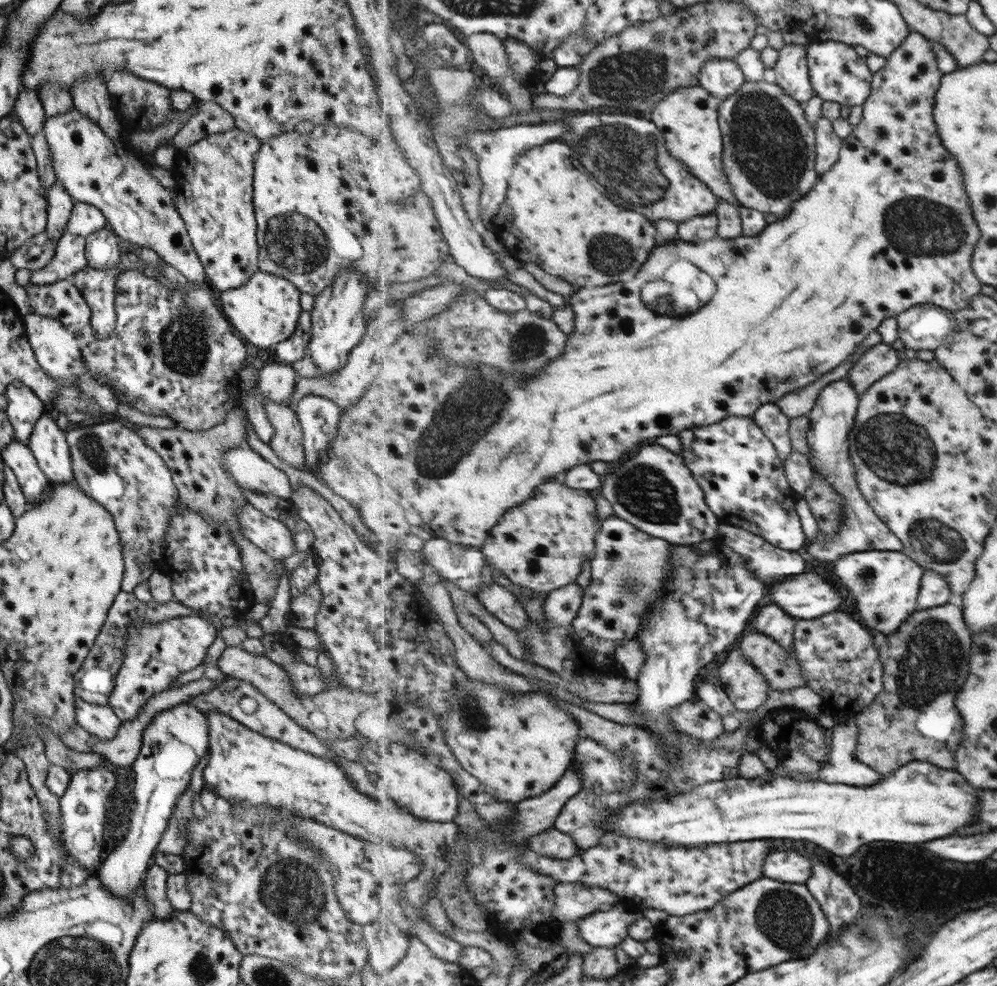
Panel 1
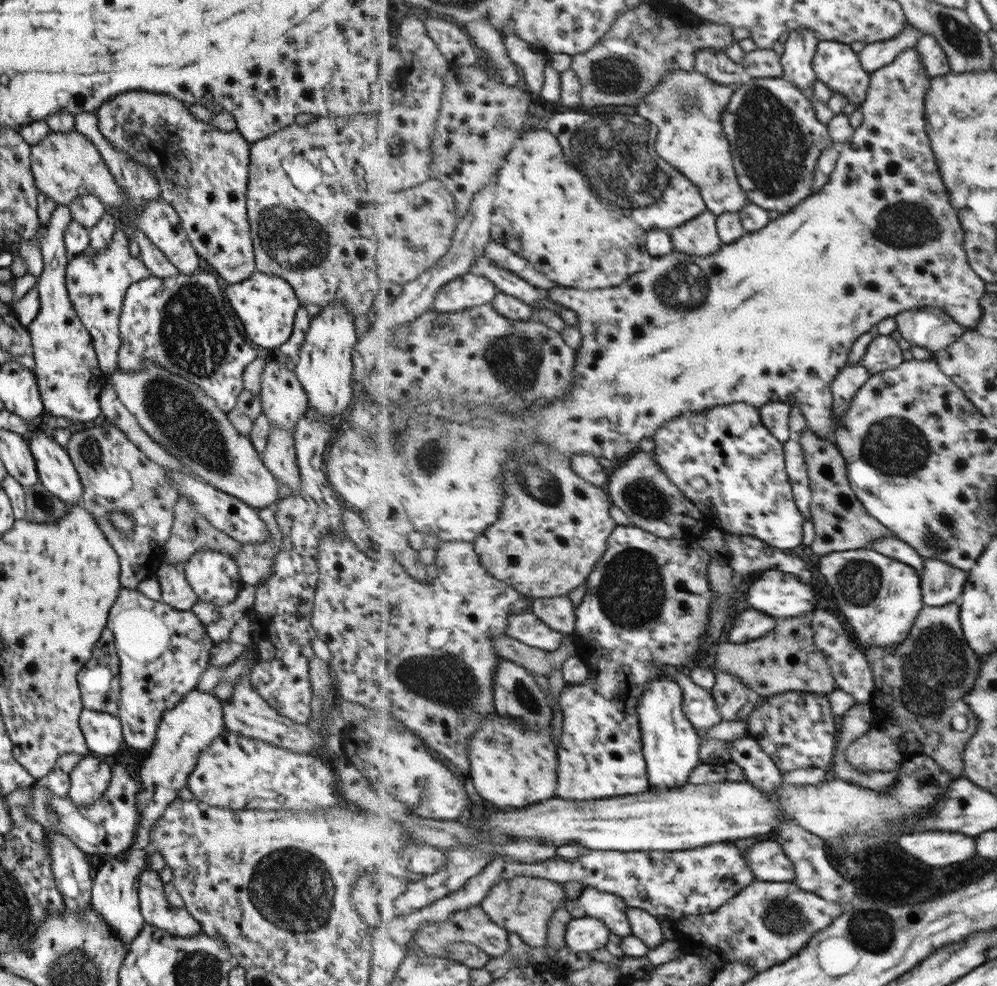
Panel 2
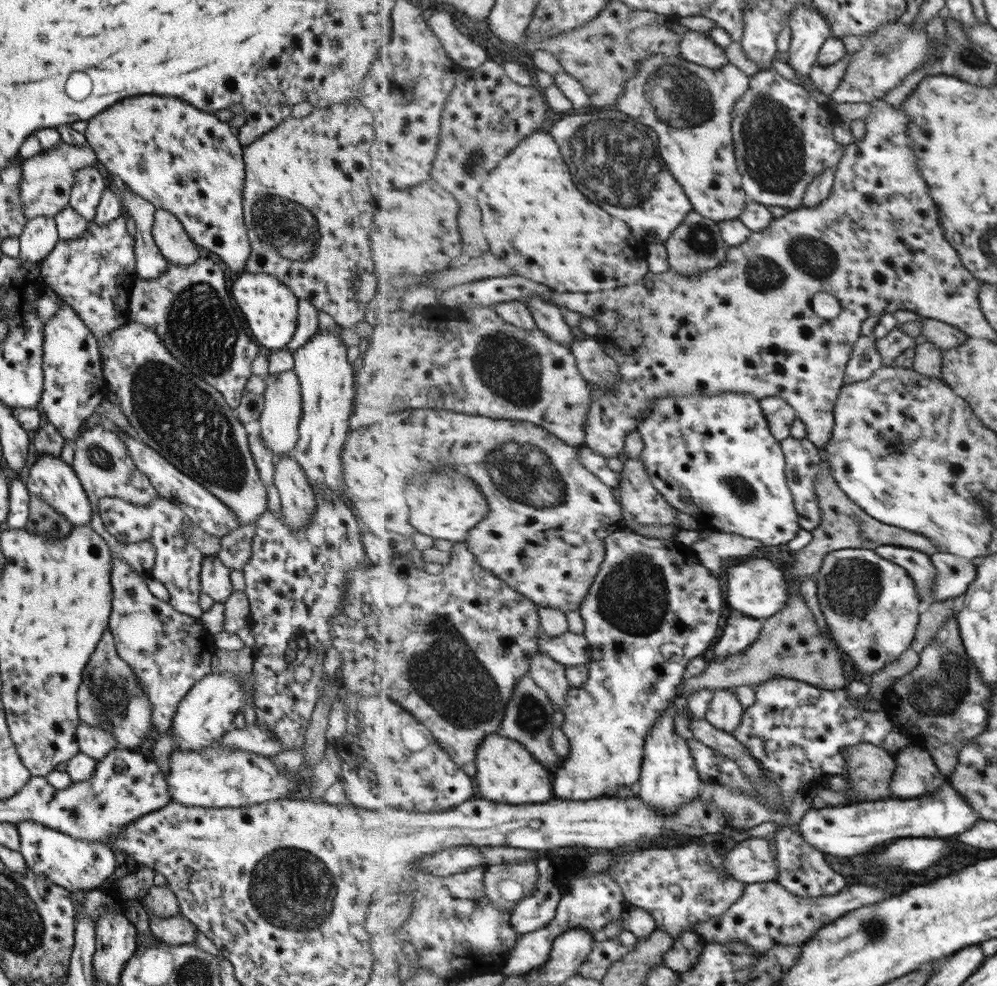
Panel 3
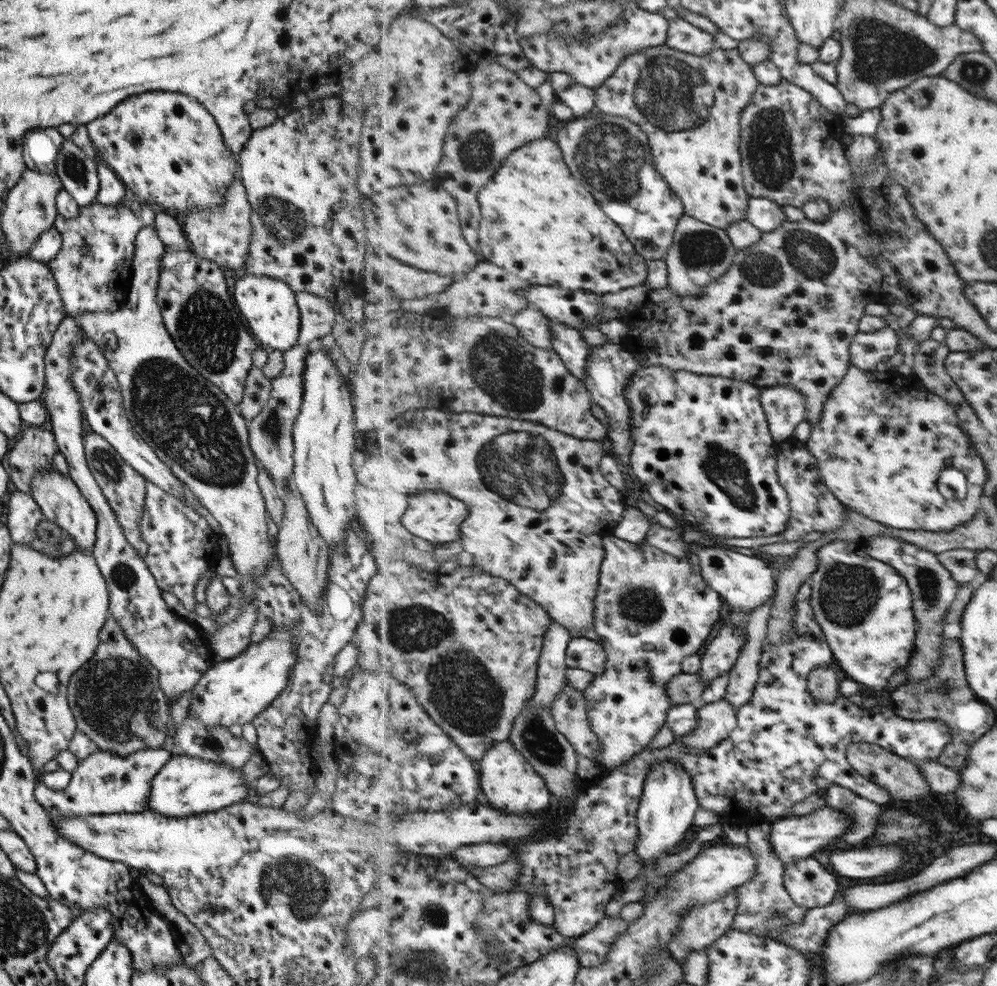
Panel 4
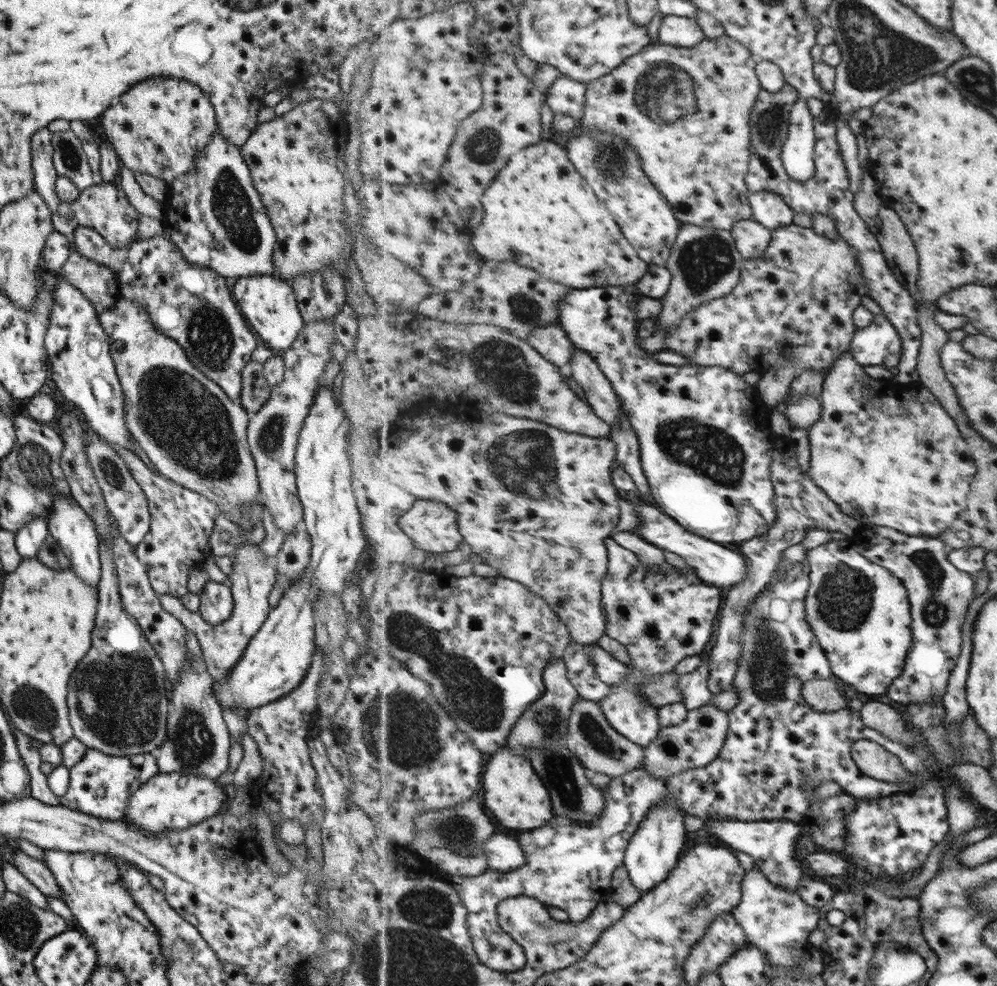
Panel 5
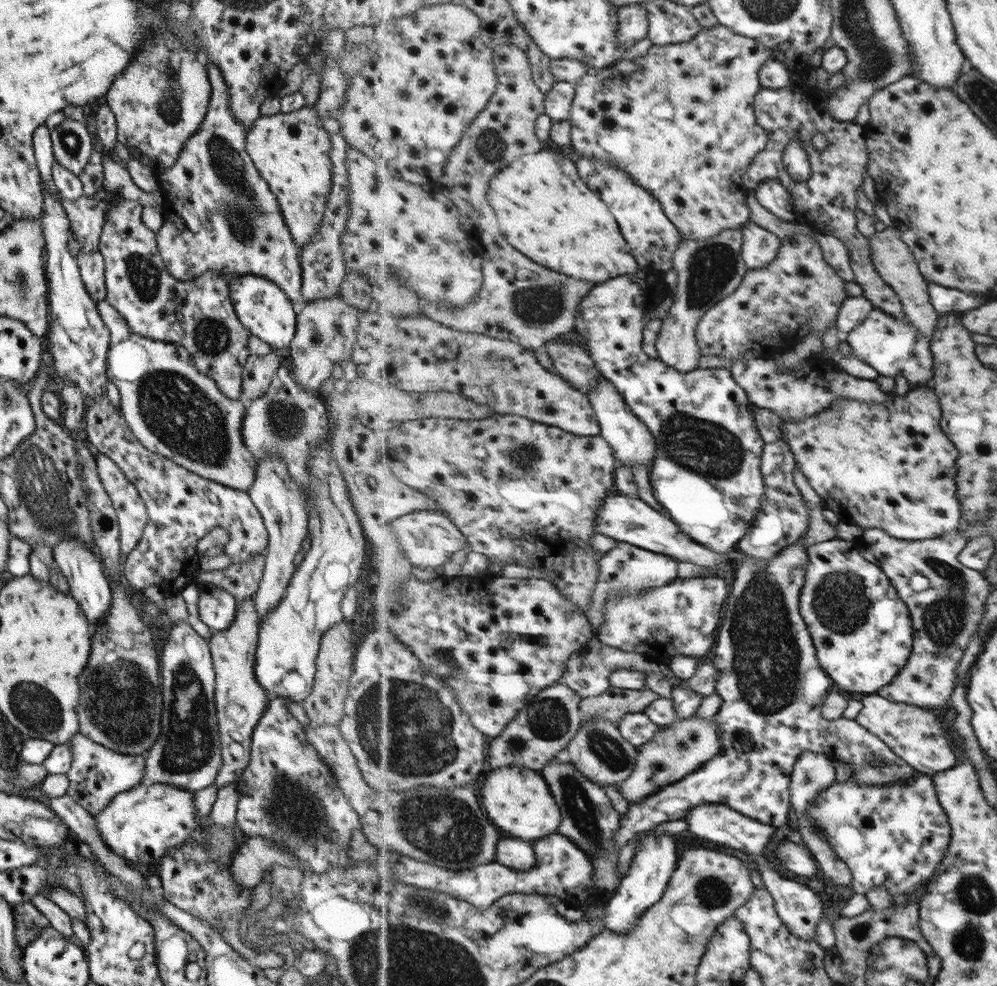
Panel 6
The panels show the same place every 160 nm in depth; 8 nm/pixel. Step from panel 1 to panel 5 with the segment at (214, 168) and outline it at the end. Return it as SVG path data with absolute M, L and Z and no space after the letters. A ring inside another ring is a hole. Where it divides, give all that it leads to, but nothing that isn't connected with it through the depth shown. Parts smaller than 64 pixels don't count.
M168 76L142 80L112 100L100 115L100 126L121 167L146 172L166 184L194 168L194 158L217 130L213 107L200 88Z

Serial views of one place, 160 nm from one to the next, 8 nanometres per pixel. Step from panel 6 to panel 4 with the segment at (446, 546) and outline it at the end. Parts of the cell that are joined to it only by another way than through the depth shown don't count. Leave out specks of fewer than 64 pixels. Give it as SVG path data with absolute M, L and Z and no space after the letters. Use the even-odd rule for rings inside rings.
M421 492L421 494L410 495L408 508L401 516L400 522L407 527L415 536L426 539L431 544L445 544L455 542L462 538L462 524L470 515L470 508L463 500L449 496L445 492Z

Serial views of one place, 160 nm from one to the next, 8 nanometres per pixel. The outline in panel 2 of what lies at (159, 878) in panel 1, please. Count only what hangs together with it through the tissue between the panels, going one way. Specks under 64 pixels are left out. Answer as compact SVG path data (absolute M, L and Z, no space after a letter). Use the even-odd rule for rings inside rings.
M147 868L139 873L137 900L145 923L155 925L171 936L188 937L202 932L199 923L183 908L167 904L159 872Z

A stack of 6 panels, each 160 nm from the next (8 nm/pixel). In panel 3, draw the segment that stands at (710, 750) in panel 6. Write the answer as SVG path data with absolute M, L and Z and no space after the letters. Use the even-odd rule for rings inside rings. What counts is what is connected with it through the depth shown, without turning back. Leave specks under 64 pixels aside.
M716 689L706 719L725 732L735 732L742 723L746 708L732 689Z

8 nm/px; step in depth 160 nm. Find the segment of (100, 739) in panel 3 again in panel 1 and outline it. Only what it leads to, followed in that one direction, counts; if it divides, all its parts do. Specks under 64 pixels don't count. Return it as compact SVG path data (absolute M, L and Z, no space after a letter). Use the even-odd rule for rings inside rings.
M79 697L74 698L74 722L101 740L111 740L121 723L108 705L89 704Z

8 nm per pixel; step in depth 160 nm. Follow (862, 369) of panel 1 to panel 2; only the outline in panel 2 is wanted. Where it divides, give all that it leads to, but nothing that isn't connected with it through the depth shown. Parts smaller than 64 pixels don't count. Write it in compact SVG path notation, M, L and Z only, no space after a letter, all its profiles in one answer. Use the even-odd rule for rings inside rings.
M891 335L875 337L866 356L862 359L871 377L903 364L903 350L898 343Z

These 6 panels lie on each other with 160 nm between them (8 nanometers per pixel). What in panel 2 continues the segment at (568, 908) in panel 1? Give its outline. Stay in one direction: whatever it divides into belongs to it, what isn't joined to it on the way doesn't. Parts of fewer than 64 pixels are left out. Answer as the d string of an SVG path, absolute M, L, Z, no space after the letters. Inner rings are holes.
M516 876L506 878L496 884L483 901L482 907L491 920L502 925L510 933L520 934L530 947L539 948L547 944L545 932L555 911L560 907L565 907L567 902L569 902L567 892L561 883L537 876Z

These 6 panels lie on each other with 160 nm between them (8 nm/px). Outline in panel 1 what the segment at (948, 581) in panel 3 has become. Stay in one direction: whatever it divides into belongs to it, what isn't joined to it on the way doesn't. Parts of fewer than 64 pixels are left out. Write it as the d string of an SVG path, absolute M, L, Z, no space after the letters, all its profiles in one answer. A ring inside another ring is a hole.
M925 569L918 596L918 608L935 608L953 601L954 594L947 579L934 570Z

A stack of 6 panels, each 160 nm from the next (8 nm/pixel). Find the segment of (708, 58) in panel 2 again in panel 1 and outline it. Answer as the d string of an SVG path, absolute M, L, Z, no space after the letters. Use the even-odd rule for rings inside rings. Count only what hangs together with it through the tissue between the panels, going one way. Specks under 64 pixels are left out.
M716 58L702 68L700 85L723 101L737 93L746 82L743 69L736 60Z

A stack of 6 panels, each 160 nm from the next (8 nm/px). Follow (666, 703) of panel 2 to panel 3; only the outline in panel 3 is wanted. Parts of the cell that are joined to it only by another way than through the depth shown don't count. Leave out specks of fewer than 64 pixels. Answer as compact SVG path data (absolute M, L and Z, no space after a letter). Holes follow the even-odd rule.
M671 703L648 734L646 754L642 764L642 778L638 784L638 796L662 815L672 815L685 803L699 799L703 785L694 754L688 745L688 739L676 731L675 716L677 716L677 706Z

